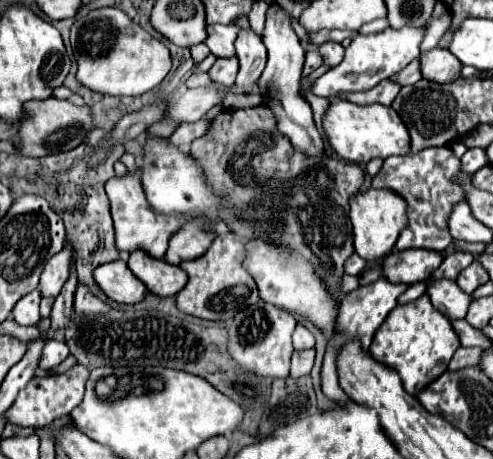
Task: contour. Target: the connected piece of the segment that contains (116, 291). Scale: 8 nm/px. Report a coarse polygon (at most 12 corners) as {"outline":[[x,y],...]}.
{"outline":[[123,259],[99,265],[93,277],[115,303],[139,303],[147,291]]}

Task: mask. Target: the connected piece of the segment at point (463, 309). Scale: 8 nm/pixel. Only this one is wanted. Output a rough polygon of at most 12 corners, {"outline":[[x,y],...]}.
{"outline":[[451,279],[427,281],[433,307],[463,319],[471,295]]}

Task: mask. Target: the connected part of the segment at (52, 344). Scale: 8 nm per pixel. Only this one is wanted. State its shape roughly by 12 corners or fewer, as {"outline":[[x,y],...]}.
{"outline":[[55,339],[43,347],[41,369],[49,371],[65,361],[69,347]]}

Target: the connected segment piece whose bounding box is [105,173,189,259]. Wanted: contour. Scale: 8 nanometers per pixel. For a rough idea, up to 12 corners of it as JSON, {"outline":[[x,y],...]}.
{"outline":[[137,173],[107,181],[117,249],[163,259],[187,215],[165,217]]}

